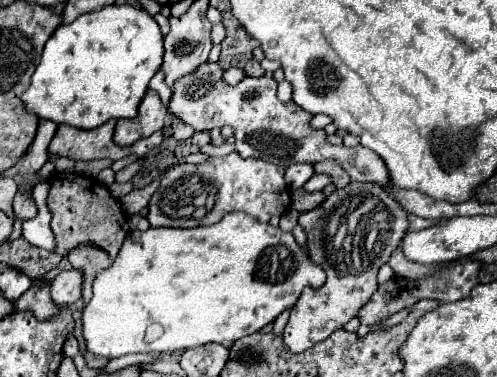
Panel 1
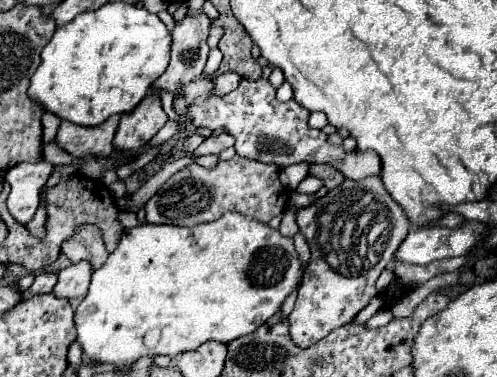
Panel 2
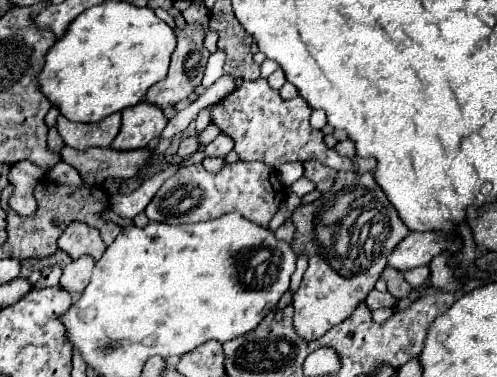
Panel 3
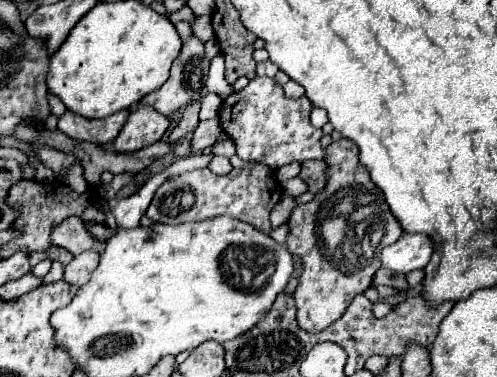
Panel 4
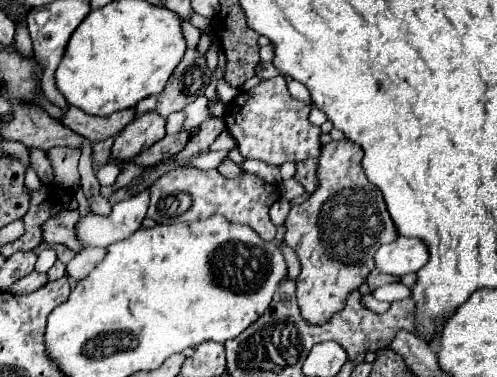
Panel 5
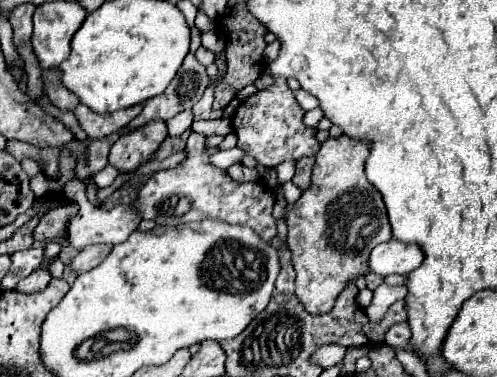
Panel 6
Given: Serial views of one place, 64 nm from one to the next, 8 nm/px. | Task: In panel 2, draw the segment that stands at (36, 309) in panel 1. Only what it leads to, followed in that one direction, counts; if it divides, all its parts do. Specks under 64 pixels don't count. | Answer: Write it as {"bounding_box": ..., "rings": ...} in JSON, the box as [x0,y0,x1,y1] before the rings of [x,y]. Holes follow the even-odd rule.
{"bounding_box":[22,272,57,301],"rings":[[[42,272],[35,277],[33,284],[22,293],[22,301],[32,298],[37,294],[50,293],[56,282],[57,274],[50,272]]]}

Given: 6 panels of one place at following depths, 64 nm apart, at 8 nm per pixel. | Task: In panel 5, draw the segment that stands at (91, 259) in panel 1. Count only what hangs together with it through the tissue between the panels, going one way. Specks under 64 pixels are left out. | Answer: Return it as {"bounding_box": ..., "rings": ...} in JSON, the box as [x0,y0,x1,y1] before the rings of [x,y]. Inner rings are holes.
{"bounding_box":[44,210,84,252],"rings":[[[64,210],[56,218],[50,218],[44,224],[44,242],[64,244],[74,252],[80,252],[84,244],[76,240],[76,220],[78,220],[78,210]]]}

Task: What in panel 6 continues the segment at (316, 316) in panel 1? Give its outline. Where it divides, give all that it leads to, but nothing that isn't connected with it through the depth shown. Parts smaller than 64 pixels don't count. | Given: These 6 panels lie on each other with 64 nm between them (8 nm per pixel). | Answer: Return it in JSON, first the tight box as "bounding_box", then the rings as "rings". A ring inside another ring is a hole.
{"bounding_box":[284,136,392,314],"rings":[[[348,136],[328,138],[316,154],[312,186],[300,196],[300,200],[284,218],[288,224],[286,244],[292,252],[292,264],[296,270],[296,296],[302,302],[302,306],[312,314],[330,312],[336,304],[336,296],[340,296],[340,292],[348,286],[348,282],[354,282],[356,278],[366,276],[370,272],[368,256],[372,248],[392,238],[392,228],[386,216],[386,206],[382,202],[382,196],[366,180],[364,174],[364,162],[368,158],[368,150],[370,148],[366,142],[350,140]]]}

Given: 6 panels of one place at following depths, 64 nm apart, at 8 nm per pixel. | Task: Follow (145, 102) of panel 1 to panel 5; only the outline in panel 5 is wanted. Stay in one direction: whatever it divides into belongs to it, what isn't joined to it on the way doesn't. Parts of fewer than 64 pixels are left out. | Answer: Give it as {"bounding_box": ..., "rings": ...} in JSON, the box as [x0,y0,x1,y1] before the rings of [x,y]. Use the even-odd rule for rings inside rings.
{"bounding_box":[112,112,166,160],"rings":[[[148,112],[142,116],[136,116],[126,128],[124,132],[120,132],[114,138],[114,146],[112,146],[112,158],[118,160],[130,160],[134,156],[138,156],[136,152],[148,150],[154,142],[162,140],[166,130],[166,118],[158,116],[156,112]]]}

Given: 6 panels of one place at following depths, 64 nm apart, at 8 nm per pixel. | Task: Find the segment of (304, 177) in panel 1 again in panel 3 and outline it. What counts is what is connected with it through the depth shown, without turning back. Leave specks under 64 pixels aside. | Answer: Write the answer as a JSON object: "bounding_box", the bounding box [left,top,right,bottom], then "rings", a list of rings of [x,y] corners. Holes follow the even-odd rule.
{"bounding_box":[278,162,304,186],"rings":[[[292,162],[292,164],[284,164],[278,168],[278,176],[282,180],[284,186],[292,186],[298,178],[304,176],[304,166],[300,162]]]}

